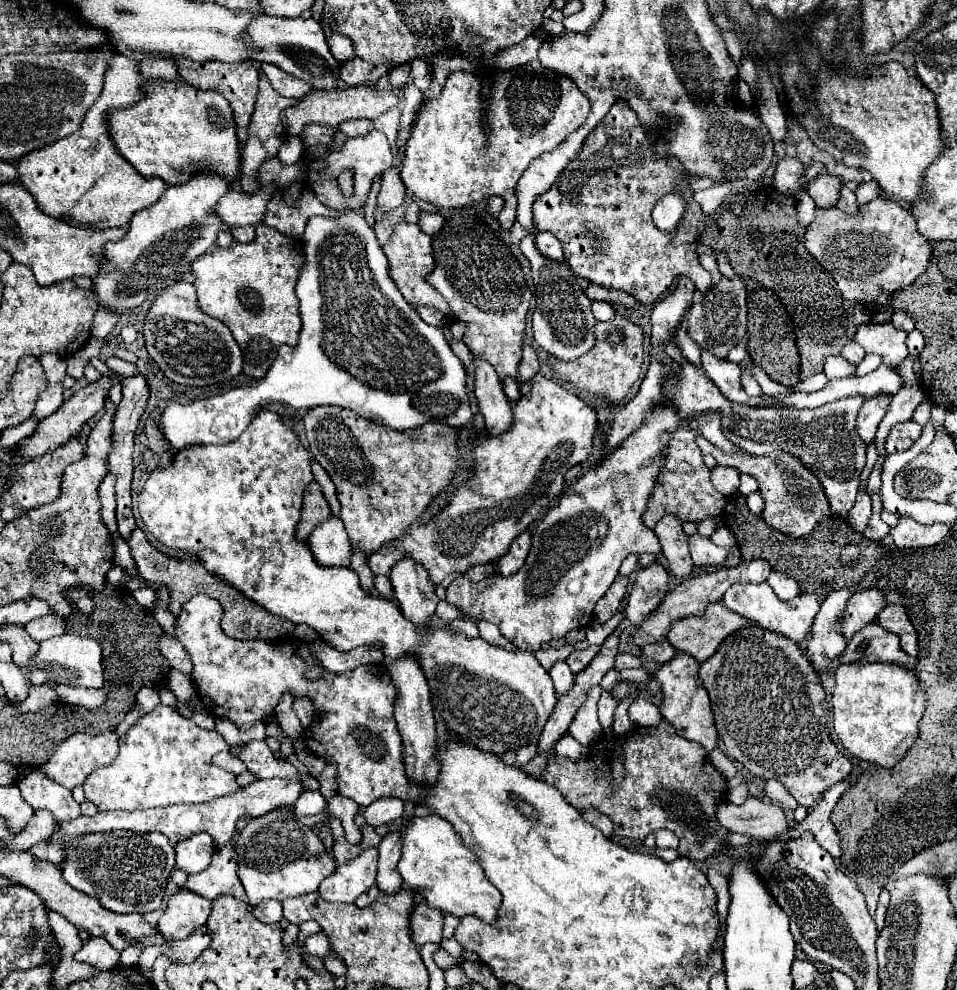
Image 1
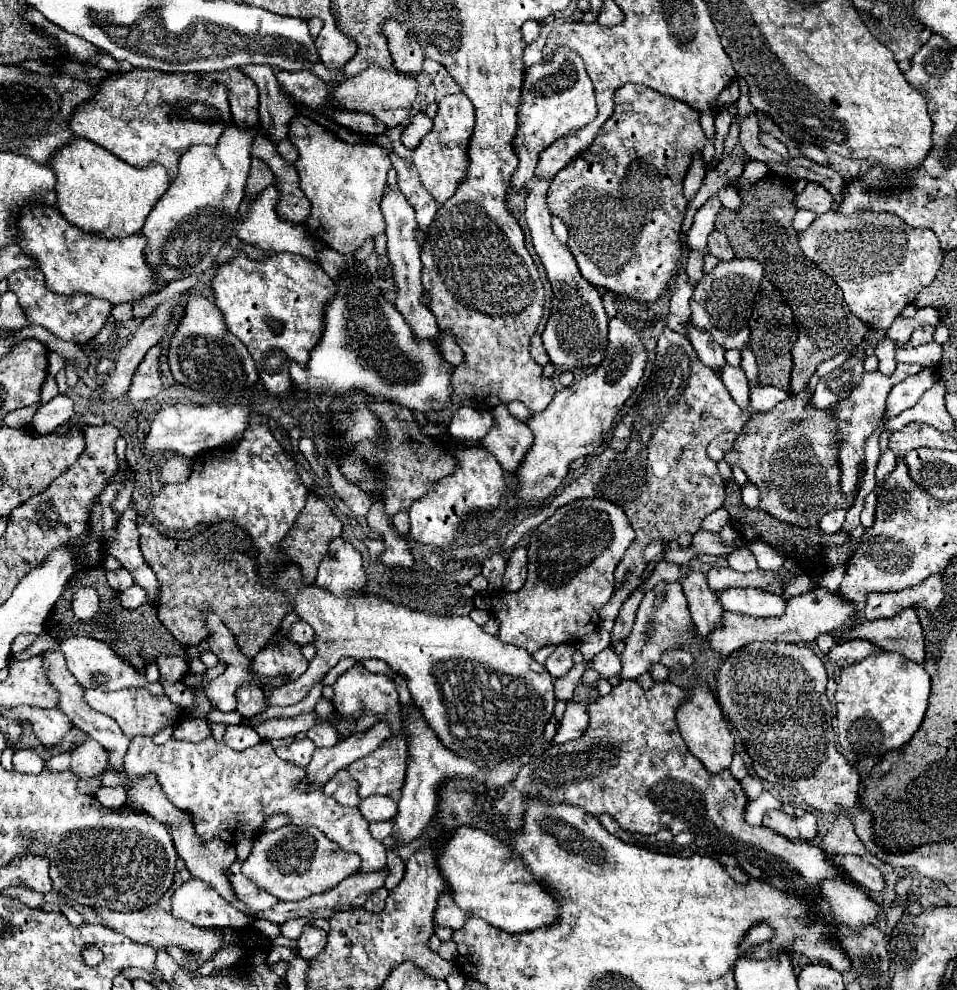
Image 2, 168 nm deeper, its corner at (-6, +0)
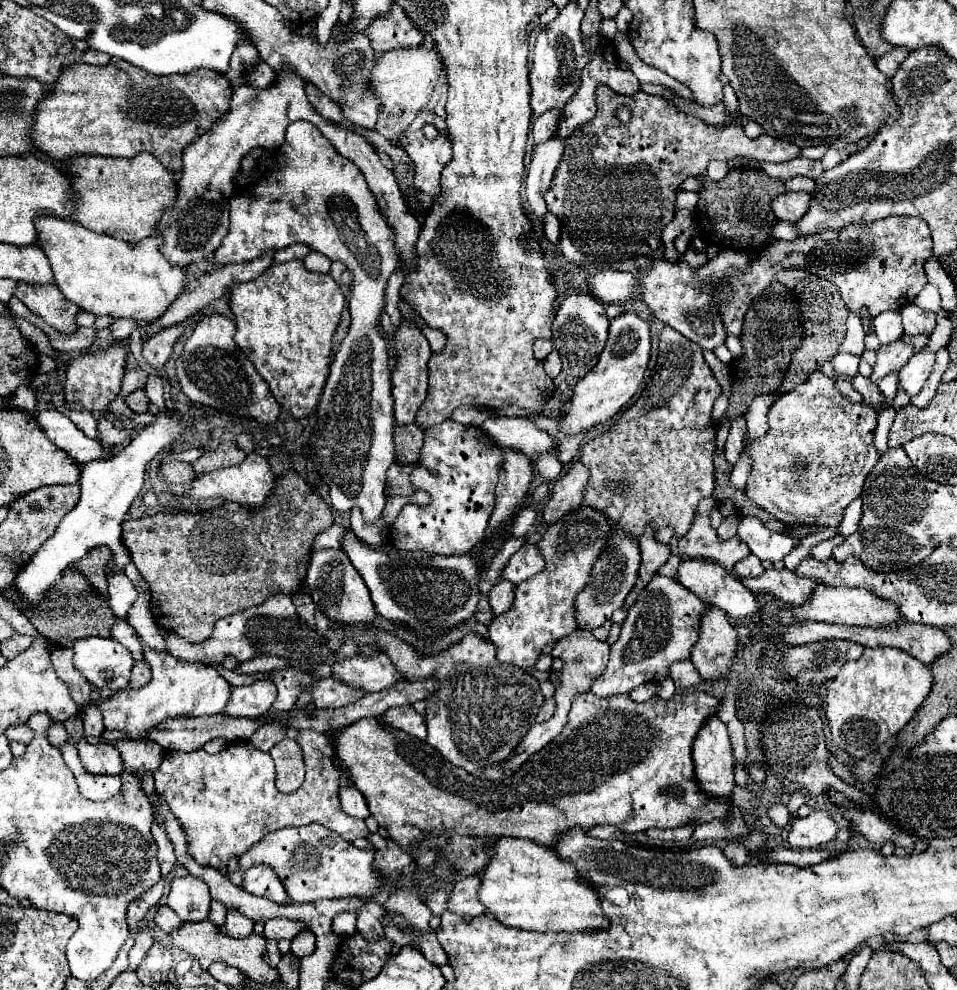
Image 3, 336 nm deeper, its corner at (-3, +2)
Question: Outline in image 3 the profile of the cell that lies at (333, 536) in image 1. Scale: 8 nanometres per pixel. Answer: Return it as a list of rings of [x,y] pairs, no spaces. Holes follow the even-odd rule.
[[[319,549],[313,551],[305,585],[311,589],[313,603],[329,617],[341,619],[343,623],[371,623],[375,619],[373,601],[363,577],[353,567],[349,557],[341,549]]]

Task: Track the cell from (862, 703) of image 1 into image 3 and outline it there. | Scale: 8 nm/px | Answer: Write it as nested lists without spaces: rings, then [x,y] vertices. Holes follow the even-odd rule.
[[[865,649],[857,661],[847,661],[827,691],[827,719],[837,747],[863,759],[897,735],[931,691],[931,671],[901,649]]]

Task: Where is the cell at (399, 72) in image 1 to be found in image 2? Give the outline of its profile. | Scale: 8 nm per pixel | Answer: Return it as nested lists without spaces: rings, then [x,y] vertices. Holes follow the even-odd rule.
[[[386,19],[382,33],[388,39],[388,51],[394,67],[400,69],[400,73],[418,75],[424,61],[424,49],[420,43],[416,43],[414,37],[410,37],[396,19]]]

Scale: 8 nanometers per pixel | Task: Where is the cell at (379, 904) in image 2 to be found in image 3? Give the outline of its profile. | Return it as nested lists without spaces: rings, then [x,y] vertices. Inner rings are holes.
[[[363,903],[357,915],[357,931],[367,941],[379,939],[383,935],[383,923],[381,923],[383,915],[385,915],[385,909],[379,907],[379,903]]]

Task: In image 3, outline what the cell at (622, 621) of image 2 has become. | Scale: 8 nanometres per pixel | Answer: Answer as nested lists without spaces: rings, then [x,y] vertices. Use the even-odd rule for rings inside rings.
[[[649,527],[645,529],[645,535],[641,535],[641,539],[639,539],[639,547],[641,547],[643,561],[641,561],[641,567],[639,567],[639,579],[637,579],[635,587],[631,589],[631,593],[625,599],[625,605],[623,605],[625,611],[631,609],[631,605],[635,603],[635,599],[639,597],[639,593],[643,591],[643,587],[653,579],[653,575],[657,573],[657,569],[661,565],[665,565],[667,559],[671,557],[669,545],[663,545],[663,543],[655,541],[655,533]]]

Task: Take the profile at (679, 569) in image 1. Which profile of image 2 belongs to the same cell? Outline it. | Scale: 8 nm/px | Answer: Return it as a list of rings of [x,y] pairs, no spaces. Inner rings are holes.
[[[688,571],[686,579],[682,581],[682,587],[688,599],[692,621],[696,625],[696,633],[706,639],[716,627],[722,627],[724,609],[718,597],[710,591],[706,577],[702,573]]]

